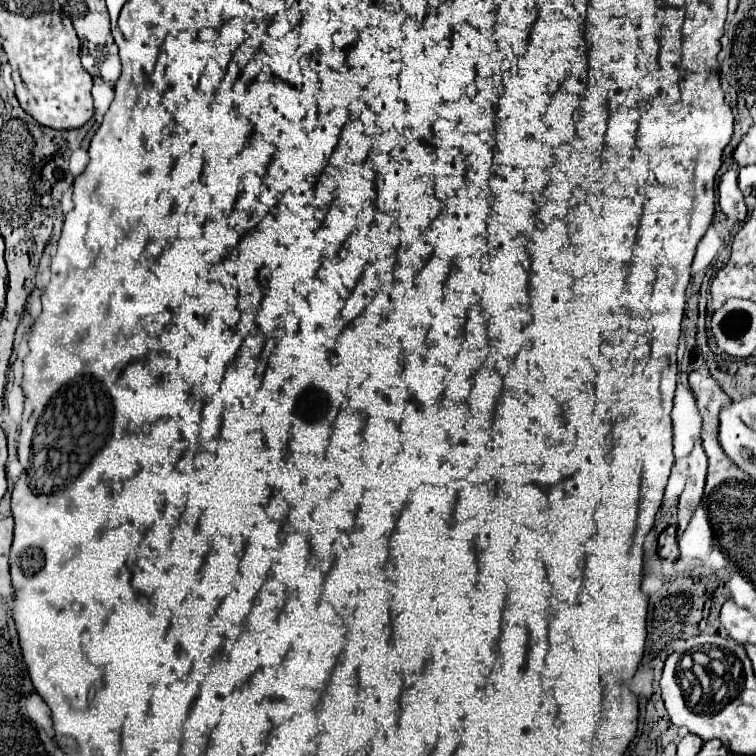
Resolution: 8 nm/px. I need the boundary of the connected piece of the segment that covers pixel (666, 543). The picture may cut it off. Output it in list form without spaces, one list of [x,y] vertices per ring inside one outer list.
[[[670,525],[658,537],[658,555],[668,561],[678,559],[678,543],[676,543],[676,525]]]

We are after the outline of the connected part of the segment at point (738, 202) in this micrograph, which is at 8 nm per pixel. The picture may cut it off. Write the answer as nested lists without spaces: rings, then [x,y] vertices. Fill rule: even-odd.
[[[728,169],[718,183],[718,205],[720,209],[736,221],[744,221],[746,219],[746,205],[744,205],[744,195],[738,189],[738,171],[736,169]]]

